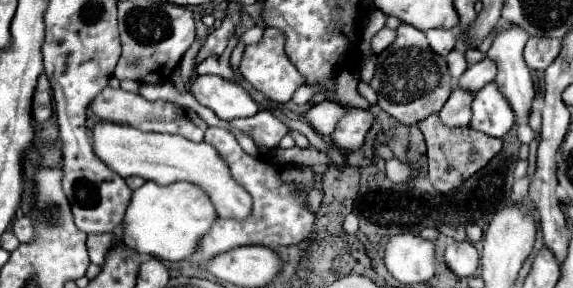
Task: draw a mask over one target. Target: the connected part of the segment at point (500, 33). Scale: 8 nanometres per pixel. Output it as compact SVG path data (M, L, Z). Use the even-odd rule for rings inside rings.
M501 26L493 38L493 44L491 48L487 50L487 58L493 60L497 64L497 76L495 76L495 82L499 84L499 90L505 94L505 98L509 100L513 112L515 112L515 118L517 122L525 122L527 116L529 116L529 110L531 110L531 102L535 98L535 86L533 86L533 80L531 80L531 70L527 68L527 64L523 62L523 48L525 48L525 42L527 42L527 32L523 32L523 28L517 28L517 26Z

